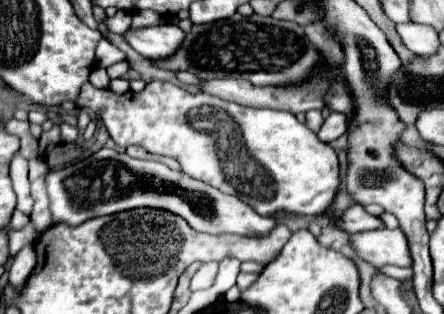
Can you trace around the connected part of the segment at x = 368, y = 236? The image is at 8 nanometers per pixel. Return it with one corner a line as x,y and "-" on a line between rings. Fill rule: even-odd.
379,229
379,231
363,231
351,235
351,243
361,259
371,263
373,267
397,265
411,267
411,253
407,247
407,237
401,229

